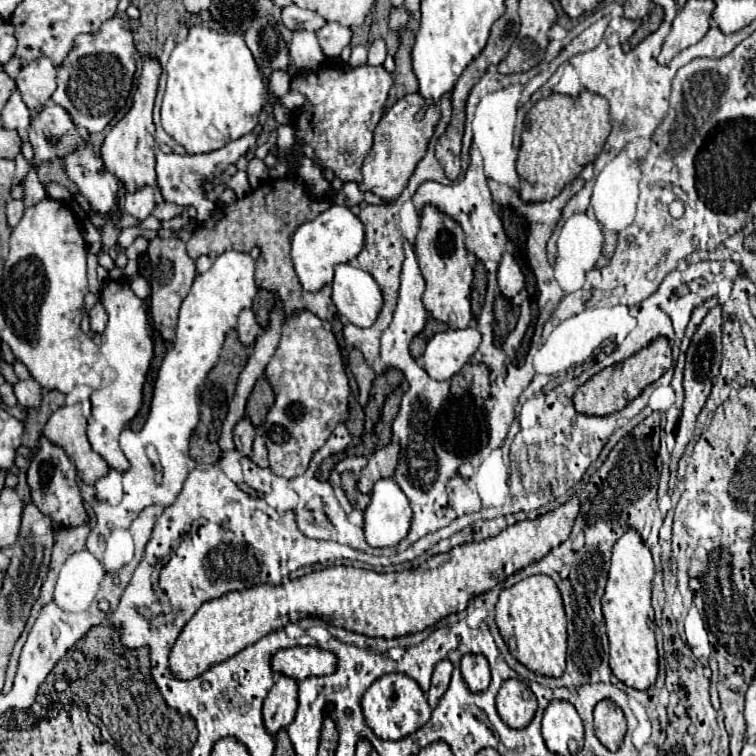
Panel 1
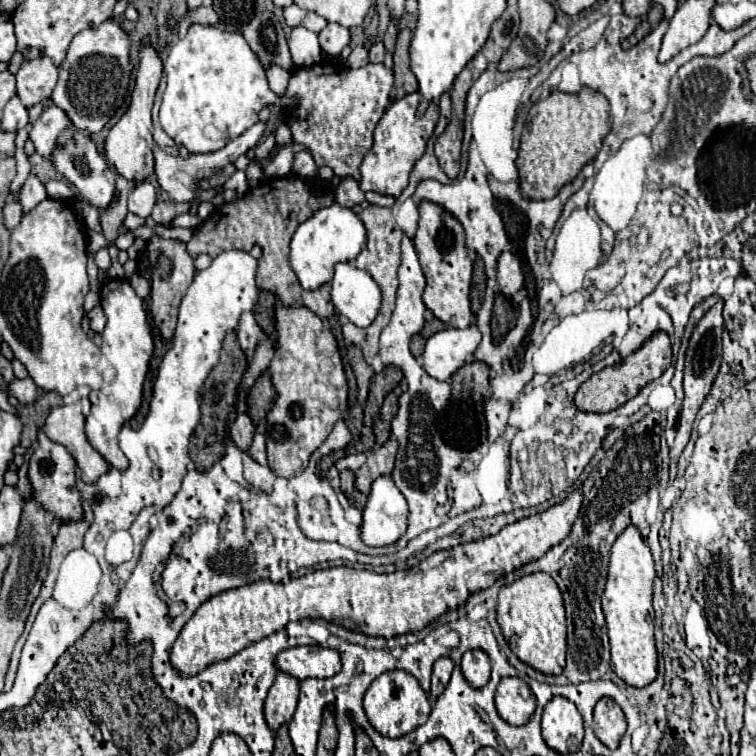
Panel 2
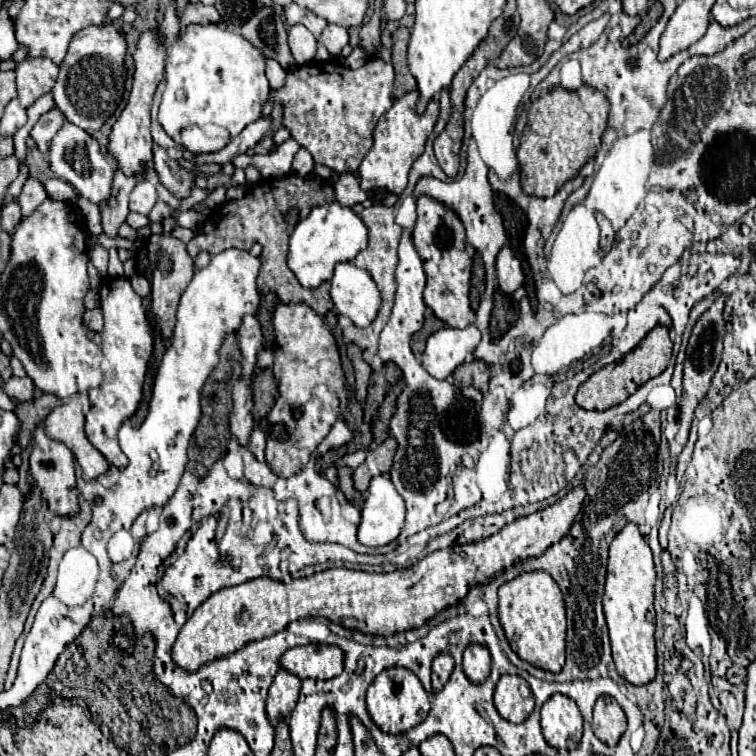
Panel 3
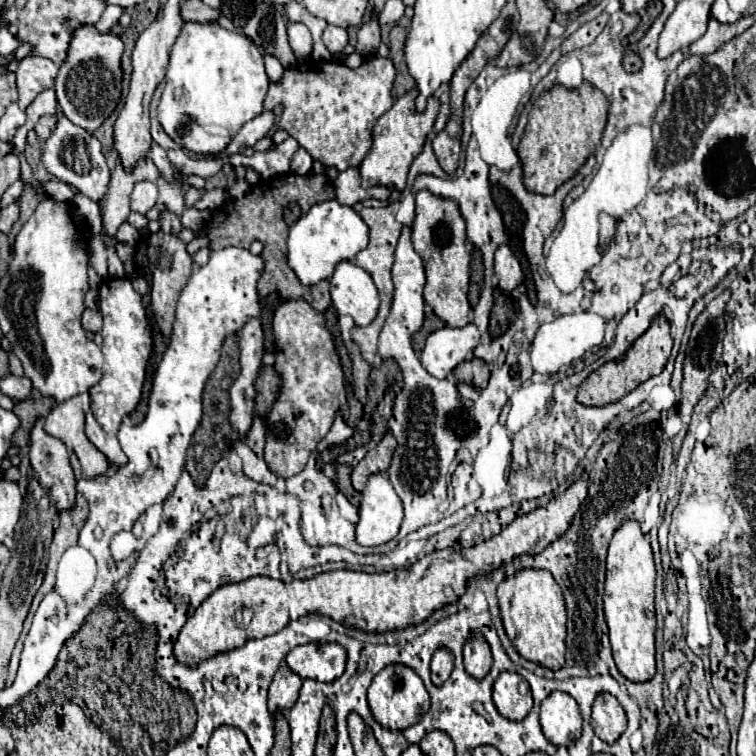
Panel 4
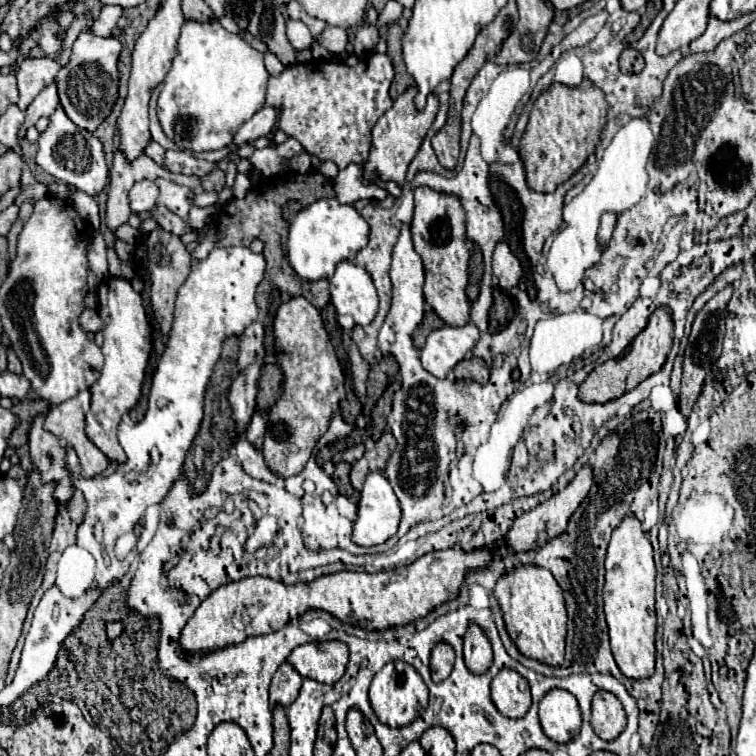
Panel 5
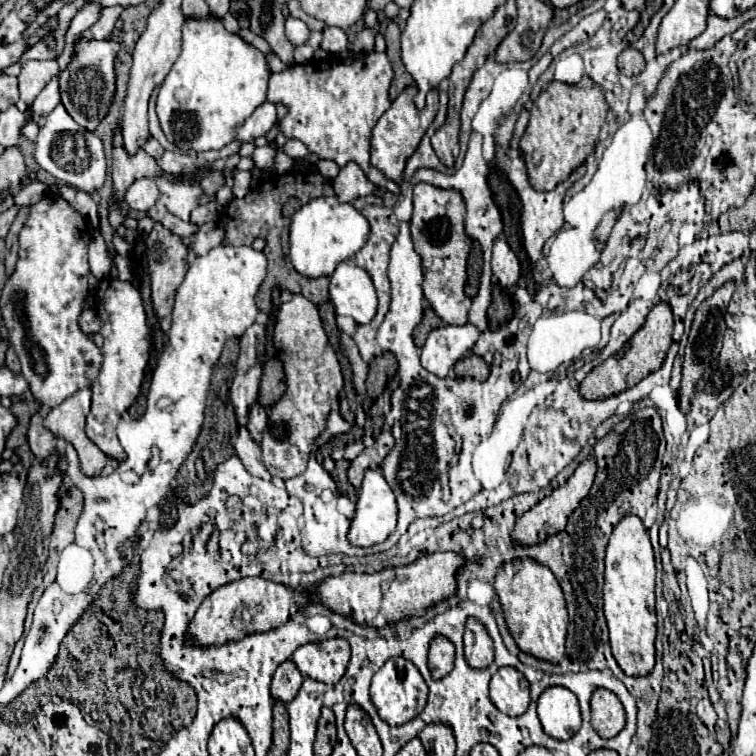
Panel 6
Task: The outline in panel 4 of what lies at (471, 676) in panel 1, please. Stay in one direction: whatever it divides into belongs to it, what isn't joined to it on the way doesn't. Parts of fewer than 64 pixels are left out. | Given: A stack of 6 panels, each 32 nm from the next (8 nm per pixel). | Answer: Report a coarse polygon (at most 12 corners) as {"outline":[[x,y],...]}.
{"outline":[[480,638],[464,646],[464,668],[482,680],[492,666],[490,646]]}

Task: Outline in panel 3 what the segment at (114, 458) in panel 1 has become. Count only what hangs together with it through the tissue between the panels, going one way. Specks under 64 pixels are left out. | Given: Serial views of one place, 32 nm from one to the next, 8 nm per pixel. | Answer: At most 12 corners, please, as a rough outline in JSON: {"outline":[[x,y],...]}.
{"outline":[[128,278],[100,286],[102,354],[86,436],[116,468],[118,428],[142,398],[152,356],[143,300]]}

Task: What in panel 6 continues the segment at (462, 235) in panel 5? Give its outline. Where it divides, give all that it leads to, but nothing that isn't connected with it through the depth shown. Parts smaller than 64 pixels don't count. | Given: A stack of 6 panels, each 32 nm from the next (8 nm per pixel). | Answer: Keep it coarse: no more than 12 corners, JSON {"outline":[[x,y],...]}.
{"outline":[[414,186],[410,232],[424,296],[454,326],[468,322],[464,202]]}

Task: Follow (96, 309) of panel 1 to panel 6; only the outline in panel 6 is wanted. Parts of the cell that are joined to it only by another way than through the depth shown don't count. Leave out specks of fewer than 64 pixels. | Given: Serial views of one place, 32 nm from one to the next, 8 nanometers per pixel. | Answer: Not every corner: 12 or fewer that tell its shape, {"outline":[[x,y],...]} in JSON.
{"outline":[[92,308],[82,310],[78,324],[82,332],[96,334],[102,328]]}

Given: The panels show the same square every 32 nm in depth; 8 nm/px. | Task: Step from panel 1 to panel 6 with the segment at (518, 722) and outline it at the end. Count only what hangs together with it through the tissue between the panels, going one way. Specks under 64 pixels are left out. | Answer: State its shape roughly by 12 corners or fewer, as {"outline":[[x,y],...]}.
{"outline":[[516,668],[490,680],[490,700],[502,714],[524,714],[528,680]]}

